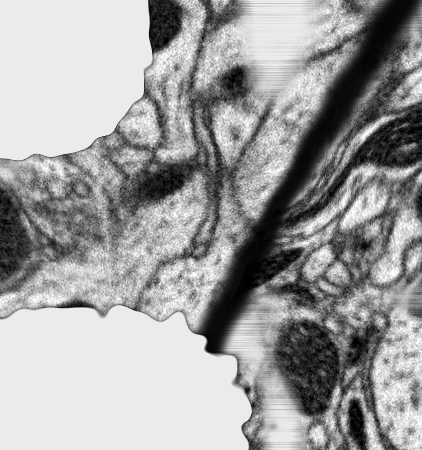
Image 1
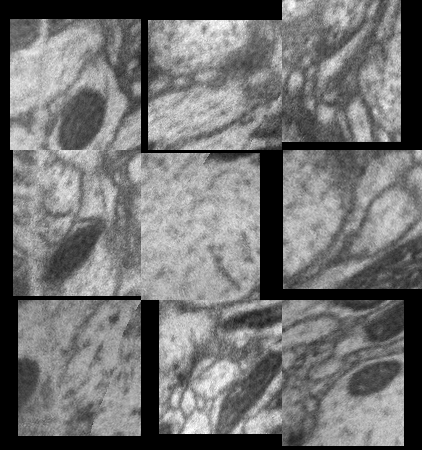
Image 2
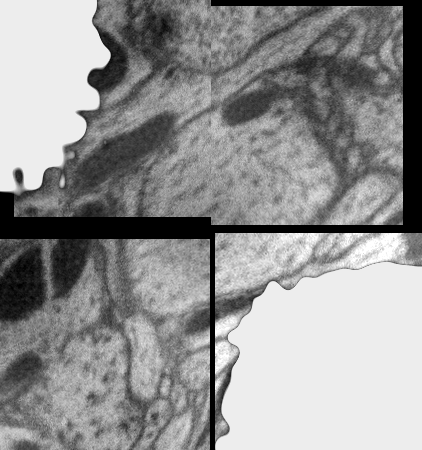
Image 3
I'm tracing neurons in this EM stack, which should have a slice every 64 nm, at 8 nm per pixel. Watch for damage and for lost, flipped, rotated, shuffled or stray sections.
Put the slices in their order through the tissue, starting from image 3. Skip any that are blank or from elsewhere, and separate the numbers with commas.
3, 2, 1

